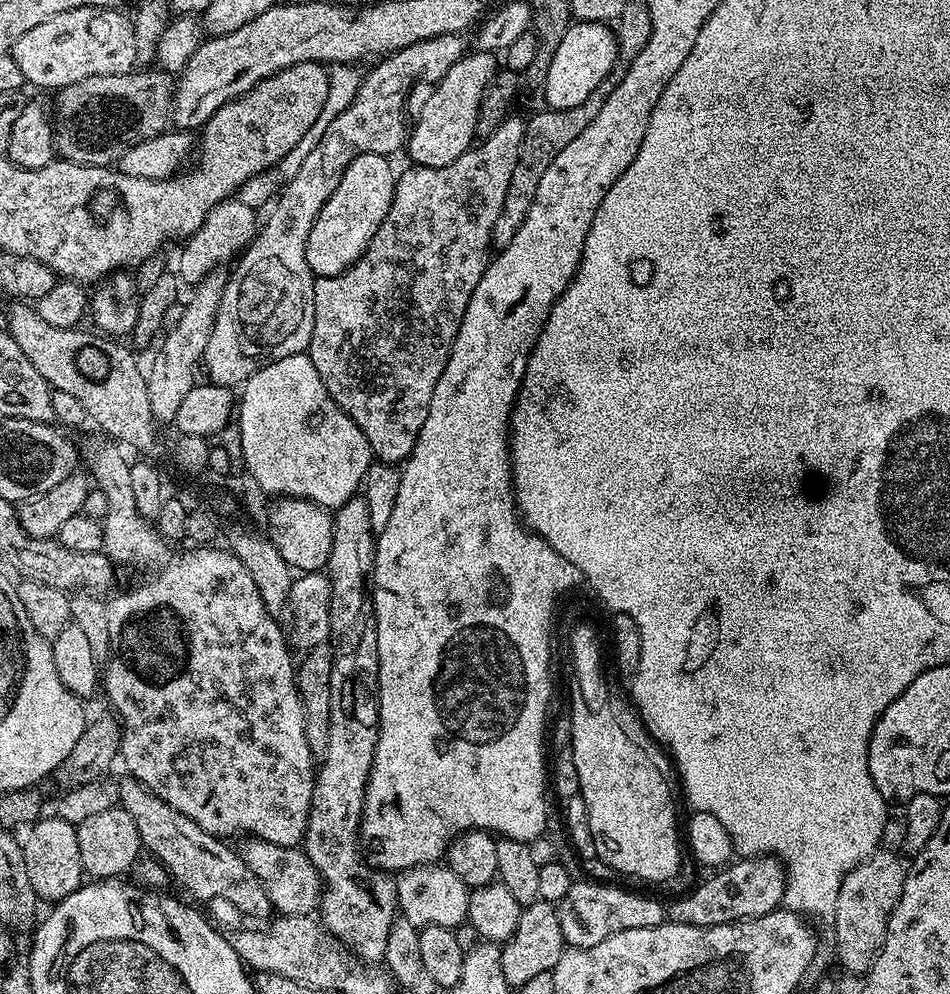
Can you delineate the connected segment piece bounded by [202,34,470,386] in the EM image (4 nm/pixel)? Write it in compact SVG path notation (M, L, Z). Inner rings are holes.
M442 34L438 38L428 38L416 42L414 46L406 46L402 50L383 57L367 72L360 84L358 94L334 122L322 134L318 146L306 154L302 166L298 166L298 174L275 197L270 211L267 213L268 221L259 225L256 237L244 249L242 255L235 261L236 269L232 277L227 277L222 302L218 306L218 314L214 318L214 330L210 330L210 338L206 342L203 371L208 371L207 379L214 384L225 386L240 386L256 371L257 367L269 360L299 356L307 353L308 343L314 330L314 286L316 280L312 275L310 266L306 262L306 242L310 238L310 230L330 194L338 190L338 182L342 182L342 174L346 174L346 166L354 162L362 154L378 154L391 157L405 147L410 135L410 119L404 107L407 106L407 96L411 94L415 84L435 85L454 66L454 62L461 60L469 51L470 45L464 41L460 34Z

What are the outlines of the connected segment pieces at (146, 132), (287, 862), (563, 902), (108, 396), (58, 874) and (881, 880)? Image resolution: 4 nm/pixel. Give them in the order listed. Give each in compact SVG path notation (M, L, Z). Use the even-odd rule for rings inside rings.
M133 70L126 74L82 78L82 82L74 82L74 86L59 89L55 93L52 125L57 157L75 164L112 166L120 161L126 150L130 150L130 146L138 146L138 142L154 138L165 131L169 127L172 115L174 76L173 73L161 70L148 71L152 70Z
M255 838L245 839L243 843L238 848L240 857L260 880L260 885L268 895L268 901L279 915L307 916L317 911L322 891L320 875L318 870L314 870L310 858L299 847L274 846L274 842Z
M580 879L572 883L566 898L560 900L556 913L562 925L564 943L570 948L598 946L598 942L606 942L606 938L622 934L622 930L658 926L666 920L665 905L660 905L652 896L639 896L612 884L595 884L592 880Z
M15 303L7 305L7 331L11 332L22 354L30 358L34 370L38 370L38 374L46 378L49 386L57 392L65 392L78 398L78 402L82 402L82 410L86 410L88 420L96 423L103 435L129 449L137 448L140 454L148 454L144 452L158 447L158 422L150 410L148 381L142 368L140 372L135 354L124 342L117 342L95 331L83 332L83 327L80 326L50 326L31 303Z
M55 814L45 815L27 829L28 837L23 837L22 843L26 854L26 875L30 877L30 886L34 886L37 897L41 901L55 902L77 892L85 883L86 873L82 866L82 854L78 854L78 834L76 825L66 822Z
M877 850L869 854L854 870L850 870L844 875L842 886L838 890L838 902L836 903L836 914L831 917L832 936L836 939L836 956L840 959L840 964L848 972L863 977L872 969L876 956L880 953L886 942L886 926L888 916L894 910L898 898L902 898L902 886L904 885L904 874L906 871L905 861L900 861L901 857L895 852Z

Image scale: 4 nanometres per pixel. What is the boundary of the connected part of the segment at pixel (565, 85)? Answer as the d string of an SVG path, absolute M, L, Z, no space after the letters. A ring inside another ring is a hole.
M576 20L572 22L554 53L546 84L542 91L545 105L558 110L570 110L570 106L582 106L594 89L601 84L602 78L610 74L616 65L616 55L620 44L616 41L616 33L608 24Z

